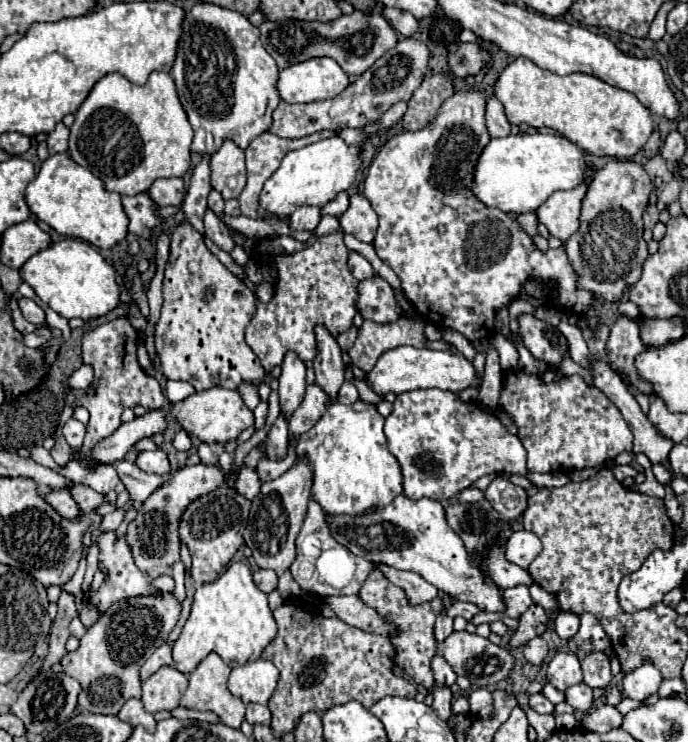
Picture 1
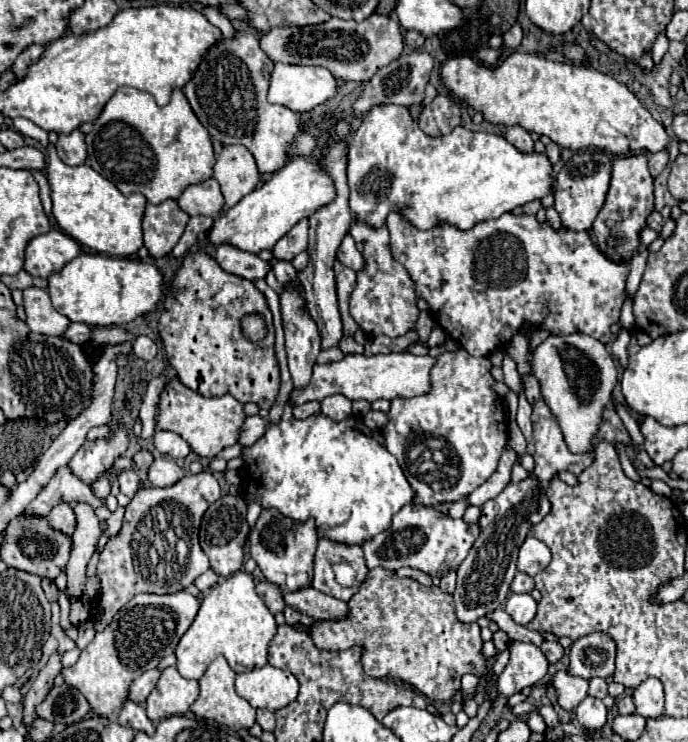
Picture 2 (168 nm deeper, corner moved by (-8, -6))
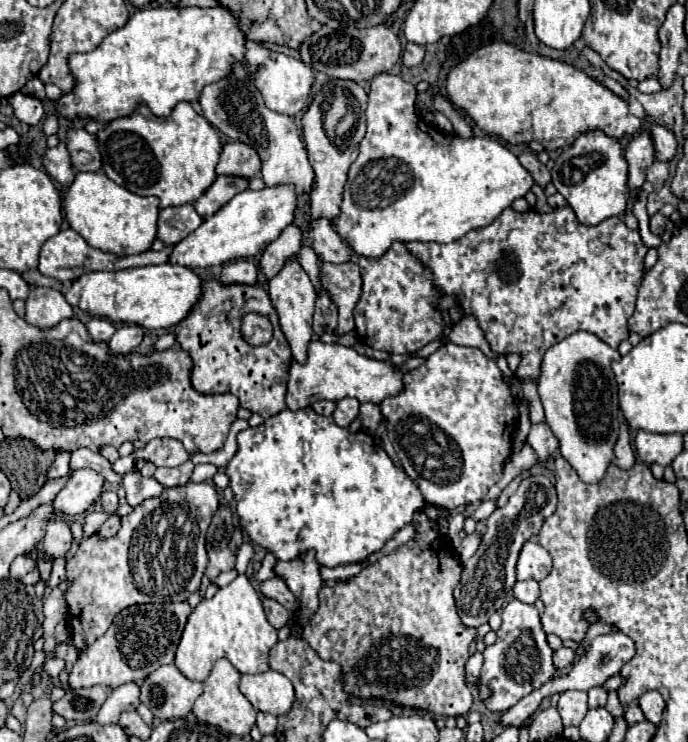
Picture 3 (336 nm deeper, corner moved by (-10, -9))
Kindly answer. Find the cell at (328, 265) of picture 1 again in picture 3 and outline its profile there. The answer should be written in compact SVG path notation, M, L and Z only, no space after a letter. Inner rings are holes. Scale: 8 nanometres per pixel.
M356 262L344 264L322 263L320 266L322 285L328 290L332 300L338 302L337 334L348 334L354 330L352 310L360 298L362 278Z

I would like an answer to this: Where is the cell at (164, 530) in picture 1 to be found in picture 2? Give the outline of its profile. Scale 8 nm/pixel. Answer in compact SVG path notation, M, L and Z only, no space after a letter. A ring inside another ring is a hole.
M206 469L198 475L186 475L172 487L146 487L130 499L120 533L110 537L100 553L100 599L90 613L96 631L104 631L110 625L110 619L134 595L176 593L208 571L208 559L200 547L198 533L202 515L216 499L220 499L220 495L222 489L218 479Z

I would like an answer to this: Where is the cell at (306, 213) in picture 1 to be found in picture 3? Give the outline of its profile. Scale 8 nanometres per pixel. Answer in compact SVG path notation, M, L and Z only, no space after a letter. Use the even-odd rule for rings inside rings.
M292 224L288 226L288 230L284 230L284 234L280 234L280 238L276 238L276 242L266 246L260 260L260 270L266 274L268 280L274 278L284 268L284 264L300 252L302 240L302 230L296 224Z

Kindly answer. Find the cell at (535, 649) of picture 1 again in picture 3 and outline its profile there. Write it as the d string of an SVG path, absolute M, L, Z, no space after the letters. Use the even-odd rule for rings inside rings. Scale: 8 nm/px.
M562 646L560 650L554 652L554 666L556 668L568 668L574 662L574 650Z

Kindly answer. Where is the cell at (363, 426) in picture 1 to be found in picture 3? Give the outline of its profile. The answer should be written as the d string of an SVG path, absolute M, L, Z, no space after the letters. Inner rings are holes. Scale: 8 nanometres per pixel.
M286 408L264 424L240 432L238 452L228 462L226 474L236 494L236 512L240 514L244 532L252 542L264 546L280 560L298 558L306 550L314 550L316 560L328 568L364 560L368 554L380 550L386 540L410 524L412 516L424 508L418 486L394 464L372 434L340 428L332 416L320 416L312 408L296 412Z

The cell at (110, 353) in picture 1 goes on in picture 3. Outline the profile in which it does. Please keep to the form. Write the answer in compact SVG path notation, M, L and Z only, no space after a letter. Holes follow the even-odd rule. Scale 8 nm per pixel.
M90 468L72 470L66 486L56 494L54 506L56 514L84 514L92 508L94 500L100 496L104 486L104 476Z

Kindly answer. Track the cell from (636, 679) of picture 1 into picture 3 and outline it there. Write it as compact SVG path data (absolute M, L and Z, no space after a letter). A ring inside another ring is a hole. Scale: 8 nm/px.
M648 690L644 692L640 698L638 698L638 704L646 716L646 720L650 720L652 724L658 724L660 722L660 716L662 716L662 710L664 710L664 700L662 696L656 692L656 690Z

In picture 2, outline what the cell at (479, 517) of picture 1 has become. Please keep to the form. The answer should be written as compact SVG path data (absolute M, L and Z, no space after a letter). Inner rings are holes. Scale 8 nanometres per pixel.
M516 573L516 579L512 581L512 593L530 593L534 589L534 579L526 573Z

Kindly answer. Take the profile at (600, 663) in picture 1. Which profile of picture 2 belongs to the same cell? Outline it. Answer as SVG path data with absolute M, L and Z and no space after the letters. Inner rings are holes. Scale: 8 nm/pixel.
M594 677L590 679L590 689L588 689L588 695L590 697L598 697L598 699L604 699L608 695L606 691L606 679L600 679L600 677Z

